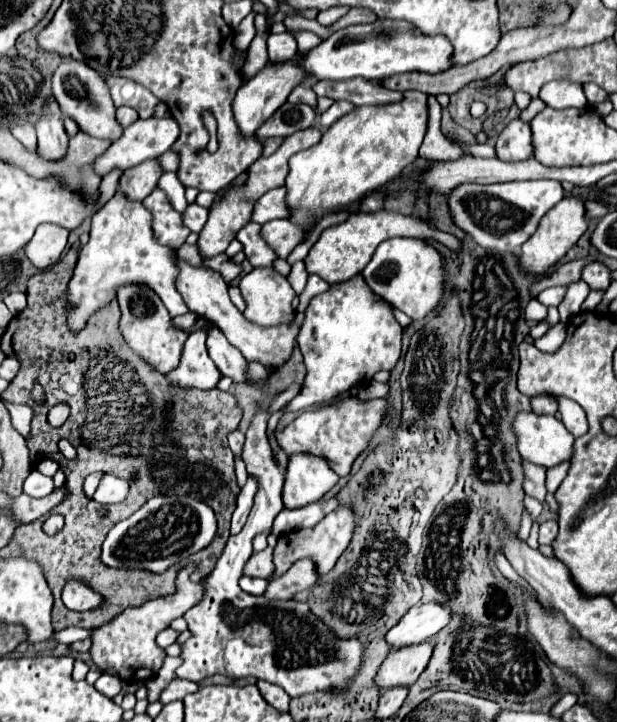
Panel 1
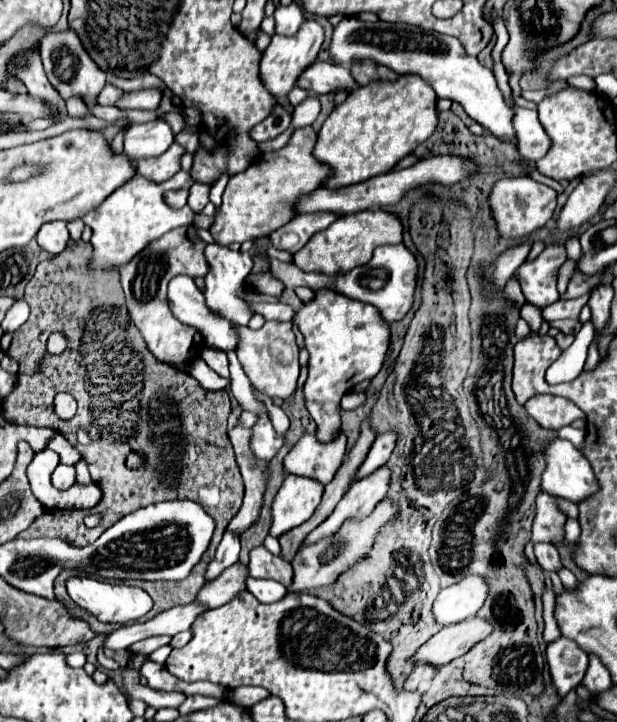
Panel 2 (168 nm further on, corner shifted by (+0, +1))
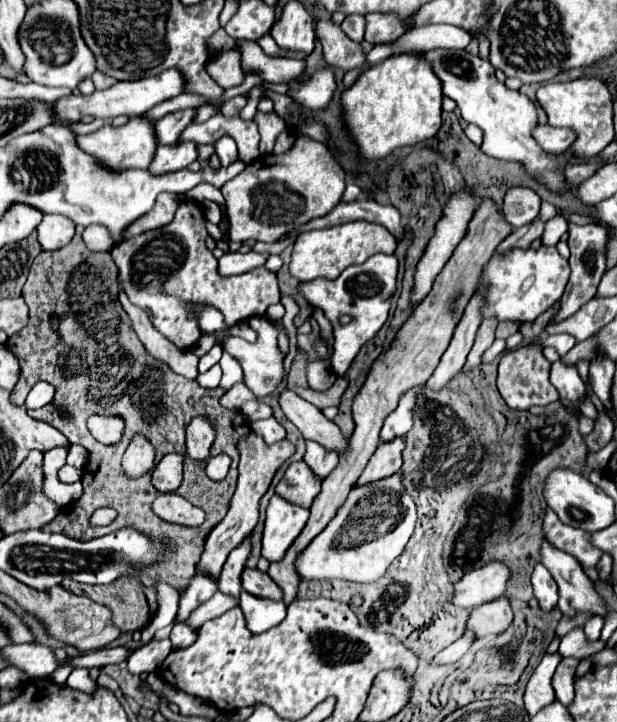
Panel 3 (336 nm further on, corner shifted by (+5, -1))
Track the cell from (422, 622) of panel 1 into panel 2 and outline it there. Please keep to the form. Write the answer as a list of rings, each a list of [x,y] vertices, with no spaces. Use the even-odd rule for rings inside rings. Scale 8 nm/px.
[[[479,575],[463,577],[459,583],[441,589],[433,605],[437,621],[441,625],[451,625],[475,617],[475,613],[483,607],[487,593],[489,593],[489,585]]]

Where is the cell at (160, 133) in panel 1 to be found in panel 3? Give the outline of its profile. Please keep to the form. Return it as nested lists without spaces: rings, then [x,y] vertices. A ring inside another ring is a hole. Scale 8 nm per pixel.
[[[186,109],[186,111],[168,113],[162,119],[158,119],[154,123],[154,133],[156,133],[158,145],[172,145],[178,139],[178,135],[182,133],[182,129],[192,123],[192,117],[194,117],[194,111]]]

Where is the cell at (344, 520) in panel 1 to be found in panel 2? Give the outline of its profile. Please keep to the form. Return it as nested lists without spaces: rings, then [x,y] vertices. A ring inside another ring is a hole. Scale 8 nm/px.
[[[383,465],[379,471],[371,473],[369,477],[357,481],[347,493],[345,497],[339,501],[339,505],[335,507],[335,511],[331,513],[331,517],[327,521],[323,521],[307,539],[305,539],[305,545],[307,543],[315,543],[317,539],[321,537],[327,537],[327,535],[333,535],[341,523],[349,517],[367,517],[371,513],[371,509],[387,495],[387,489],[389,489],[389,483],[391,483],[391,471],[387,465]]]

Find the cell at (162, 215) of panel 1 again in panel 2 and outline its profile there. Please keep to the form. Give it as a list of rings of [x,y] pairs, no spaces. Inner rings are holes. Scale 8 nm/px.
[[[167,191],[165,195],[165,203],[173,209],[181,209],[183,205],[187,205],[187,197],[189,197],[189,191]]]

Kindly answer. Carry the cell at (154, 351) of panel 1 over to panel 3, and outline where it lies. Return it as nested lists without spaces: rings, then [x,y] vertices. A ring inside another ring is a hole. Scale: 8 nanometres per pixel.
[[[186,201],[186,203],[180,203],[172,223],[168,223],[164,227],[158,227],[158,229],[152,229],[152,231],[146,231],[142,235],[136,235],[134,239],[128,239],[126,243],[122,243],[122,247],[116,247],[112,251],[112,259],[114,259],[114,263],[120,271],[122,291],[126,293],[126,297],[134,305],[144,309],[150,315],[152,325],[168,341],[172,341],[178,349],[190,349],[200,339],[198,325],[194,321],[186,319],[186,303],[182,303],[182,299],[198,301],[198,303],[214,303],[214,307],[218,307],[224,313],[228,325],[236,325],[238,321],[242,321],[246,317],[252,317],[252,315],[262,317],[272,303],[280,303],[280,289],[278,289],[276,273],[268,271],[266,267],[258,267],[258,269],[252,269],[248,273],[234,275],[230,279],[222,279],[218,275],[218,261],[204,243],[206,235],[208,235],[208,231],[204,227],[202,207],[198,203]]]

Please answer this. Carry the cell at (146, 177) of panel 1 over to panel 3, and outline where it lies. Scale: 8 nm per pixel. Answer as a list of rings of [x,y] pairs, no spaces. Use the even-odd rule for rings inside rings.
[[[174,143],[158,145],[156,155],[150,163],[152,175],[166,175],[186,169],[196,159],[196,143]]]

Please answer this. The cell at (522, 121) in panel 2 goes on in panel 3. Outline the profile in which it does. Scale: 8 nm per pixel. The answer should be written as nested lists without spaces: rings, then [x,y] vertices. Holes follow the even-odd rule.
[[[536,125],[536,129],[532,131],[532,137],[538,141],[538,145],[546,151],[546,153],[564,153],[570,143],[574,141],[574,131],[570,129],[554,129],[550,125]]]

